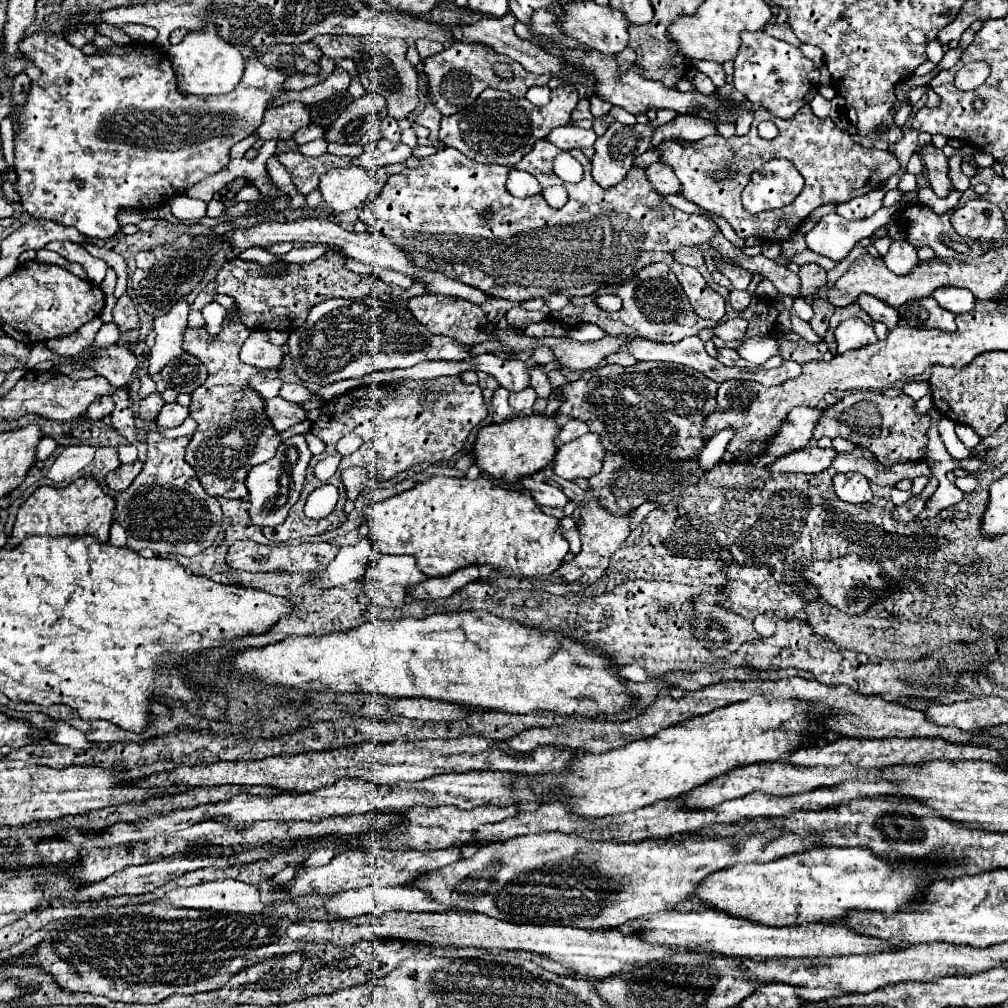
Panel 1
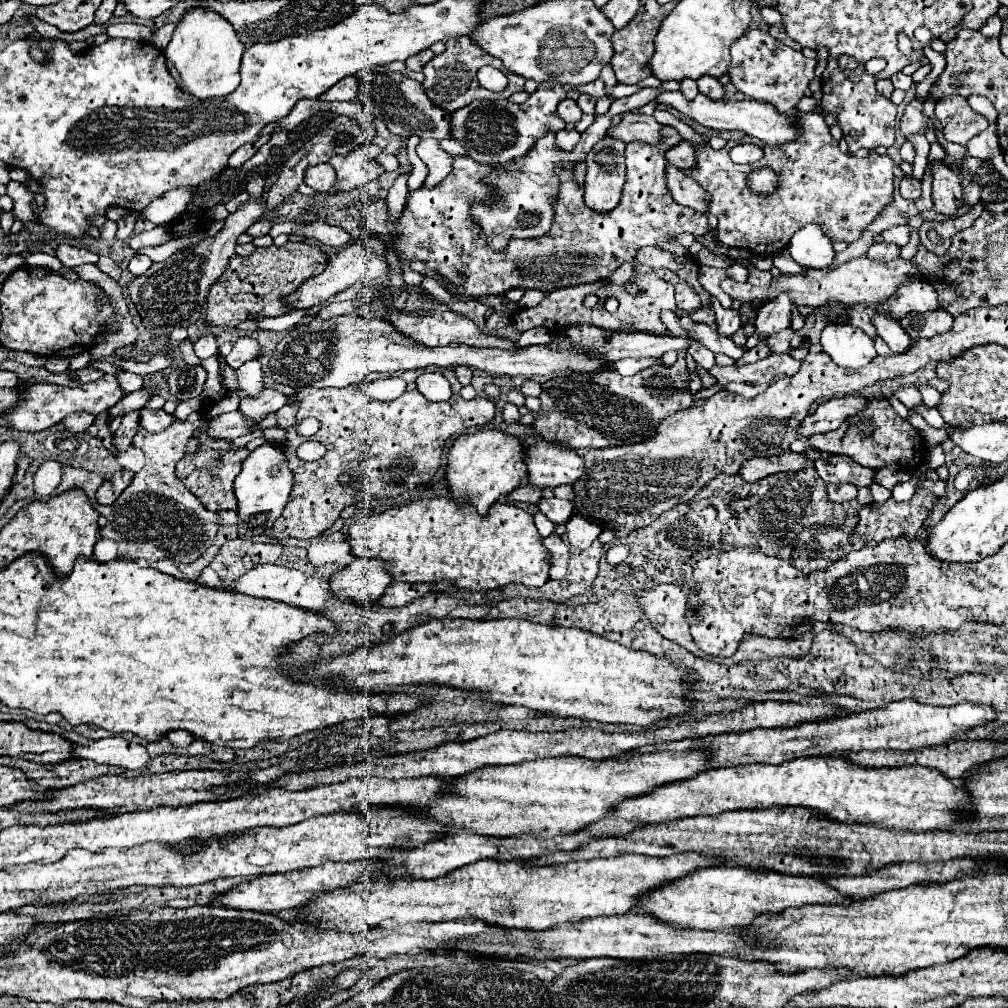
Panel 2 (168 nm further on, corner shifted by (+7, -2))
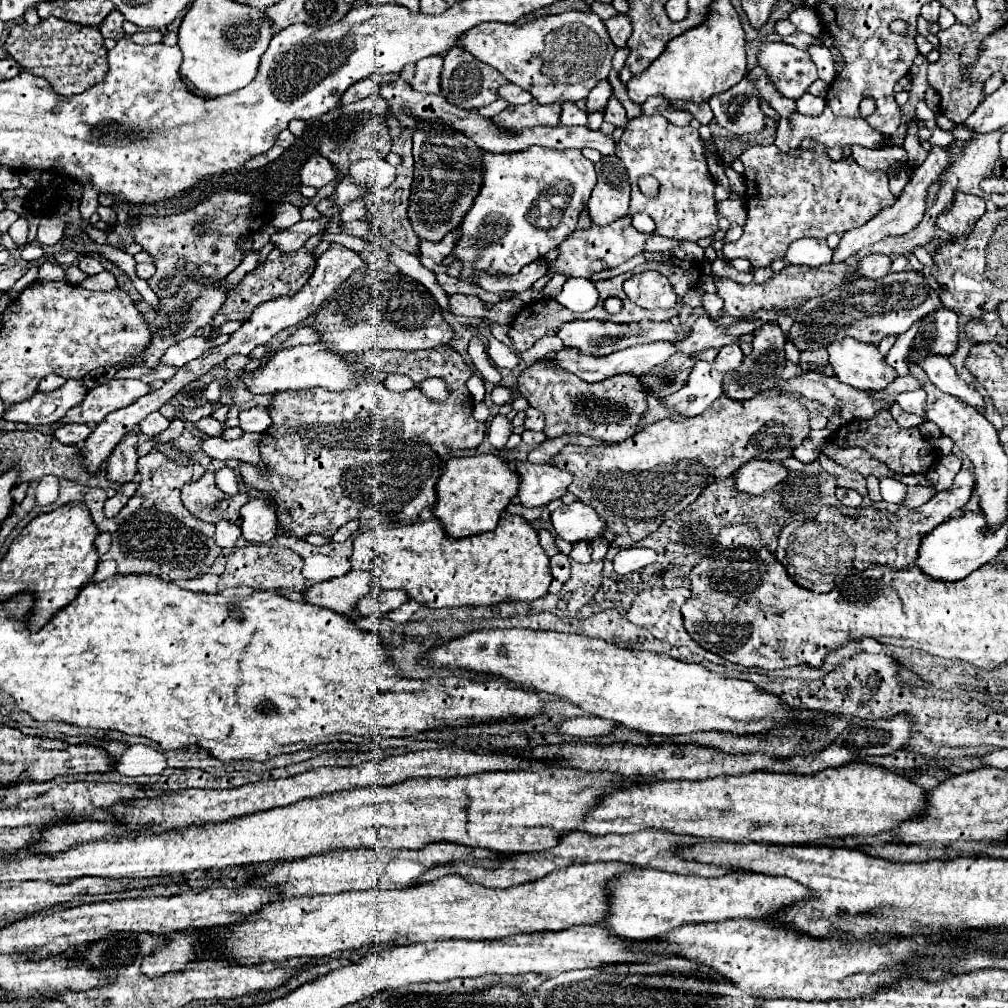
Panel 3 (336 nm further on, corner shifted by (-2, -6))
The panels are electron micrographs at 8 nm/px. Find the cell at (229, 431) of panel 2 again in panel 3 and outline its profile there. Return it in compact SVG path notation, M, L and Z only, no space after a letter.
M205 417L205 419L197 421L195 425L201 433L205 433L209 437L223 437L223 433L225 433L225 423L217 421L215 417Z

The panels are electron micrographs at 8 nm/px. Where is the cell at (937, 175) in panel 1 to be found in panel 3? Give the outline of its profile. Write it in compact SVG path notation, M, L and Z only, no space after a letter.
M957 189L953 203L943 213L939 213L937 227L947 231L951 237L965 235L969 233L969 229L973 229L973 225L983 213L985 213L985 201L981 197Z

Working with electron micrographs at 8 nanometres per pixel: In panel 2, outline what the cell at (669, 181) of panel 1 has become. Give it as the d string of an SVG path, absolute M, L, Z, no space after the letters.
M668 165L666 181L668 181L668 189L670 189L672 197L680 205L686 205L698 213L710 213L708 193L704 193L704 189L700 185L696 185L696 181L692 181L692 177L684 175L678 167Z

